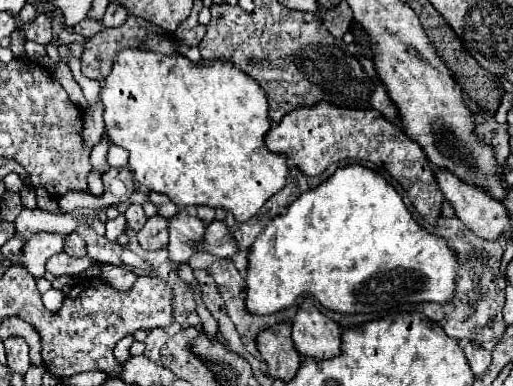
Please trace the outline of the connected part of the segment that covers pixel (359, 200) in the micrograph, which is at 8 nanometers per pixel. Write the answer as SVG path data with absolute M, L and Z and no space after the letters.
M349 164L343 168L337 168L335 174L331 178L327 178L325 182L321 182L317 188L303 192L289 208L285 214L277 216L275 220L271 220L267 224L267 228L257 236L255 244L251 246L249 252L249 274L247 274L247 308L253 308L253 312L277 312L283 308L293 306L293 302L297 300L297 296L303 294L311 294L315 296L325 308L341 312L341 314L357 314L357 312L381 312L381 310L391 310L403 304L411 304L411 302L437 302L437 304L445 304L455 296L455 288L457 288L457 276L459 276L459 256L457 252L449 246L447 240L443 240L443 236L431 234L427 232L423 226L419 226L413 216L407 212L407 206L403 204L403 198L395 192L395 188L391 186L391 182L387 182L379 172L361 166L361 164Z

